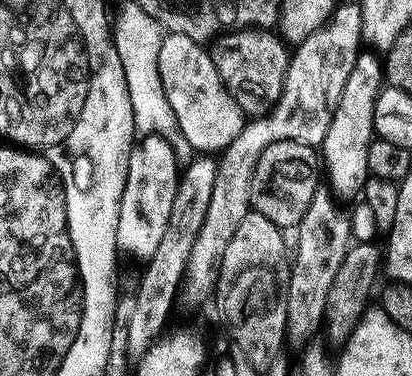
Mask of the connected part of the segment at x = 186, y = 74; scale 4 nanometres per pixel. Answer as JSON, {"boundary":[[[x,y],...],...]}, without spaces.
{"boundary":[[[167,32],[161,38],[158,46],[158,54],[160,55],[158,70],[160,71],[160,79],[164,83],[164,95],[178,121],[178,130],[184,135],[184,139],[188,139],[191,150],[202,155],[214,155],[217,154],[217,149],[226,148],[241,135],[244,114],[242,108],[236,104],[230,92],[224,87],[218,74],[215,58],[211,54],[209,57],[202,49],[205,48],[199,42],[188,39],[188,35]]]}

